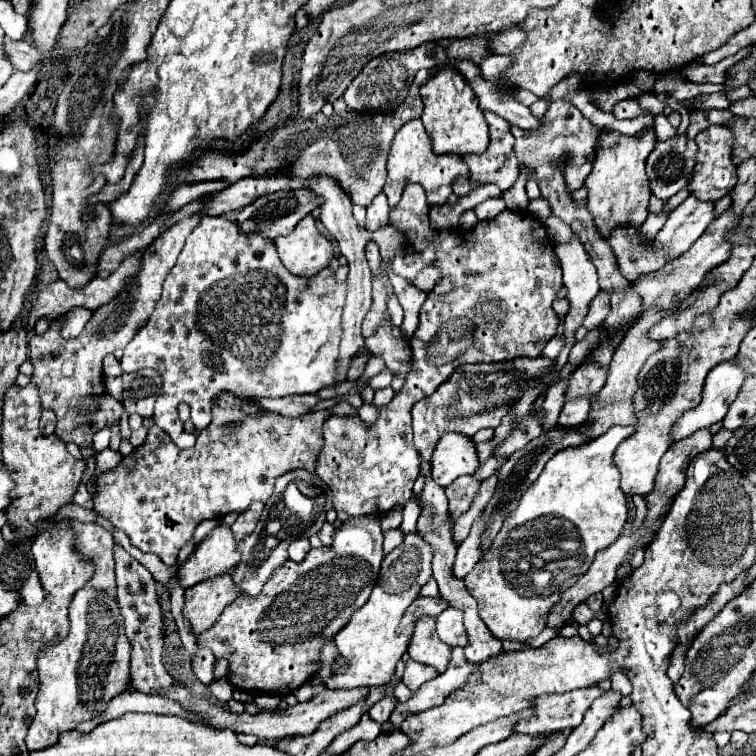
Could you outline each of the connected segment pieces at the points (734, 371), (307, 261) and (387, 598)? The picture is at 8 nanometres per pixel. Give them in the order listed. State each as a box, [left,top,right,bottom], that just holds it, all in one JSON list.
[[673,360,745,442],[275,214,333,276],[325,532,433,690]]

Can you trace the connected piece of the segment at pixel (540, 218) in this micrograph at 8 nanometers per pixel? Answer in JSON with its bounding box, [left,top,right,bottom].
[527,198,551,222]

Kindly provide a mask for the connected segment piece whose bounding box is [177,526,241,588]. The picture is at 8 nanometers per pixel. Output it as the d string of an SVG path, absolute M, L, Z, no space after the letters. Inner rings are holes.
M217 526L177 568L179 582L183 588L191 588L201 580L227 574L235 568L239 558L241 554L237 552L237 542L233 540L229 526Z

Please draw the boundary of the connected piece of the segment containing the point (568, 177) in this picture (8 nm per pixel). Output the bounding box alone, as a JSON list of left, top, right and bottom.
[563,162,591,192]

